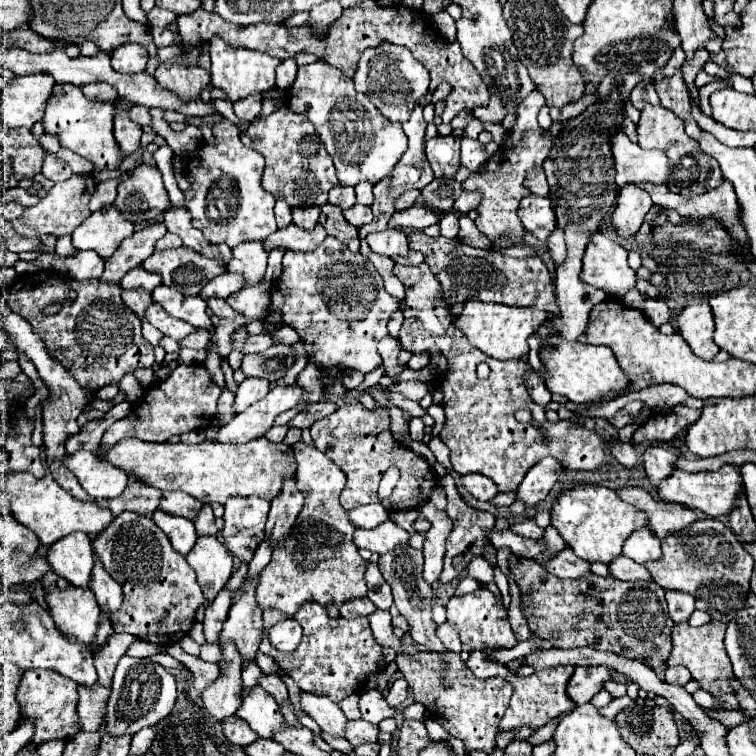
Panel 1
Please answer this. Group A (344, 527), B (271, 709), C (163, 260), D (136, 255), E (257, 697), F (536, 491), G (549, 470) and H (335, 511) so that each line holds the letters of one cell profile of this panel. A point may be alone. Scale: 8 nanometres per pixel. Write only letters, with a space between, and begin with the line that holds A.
A H
B E
C
D
F G

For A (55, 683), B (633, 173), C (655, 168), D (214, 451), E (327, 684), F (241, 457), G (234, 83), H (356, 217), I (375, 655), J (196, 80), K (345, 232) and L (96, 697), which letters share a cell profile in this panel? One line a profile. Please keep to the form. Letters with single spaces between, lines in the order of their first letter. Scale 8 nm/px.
A
B C
D F
E I
G
H
J
K
L

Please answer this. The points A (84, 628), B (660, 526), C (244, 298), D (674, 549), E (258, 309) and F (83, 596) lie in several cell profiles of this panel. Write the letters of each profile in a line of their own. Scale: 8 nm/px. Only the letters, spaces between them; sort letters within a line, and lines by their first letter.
A F
B
C E
D

